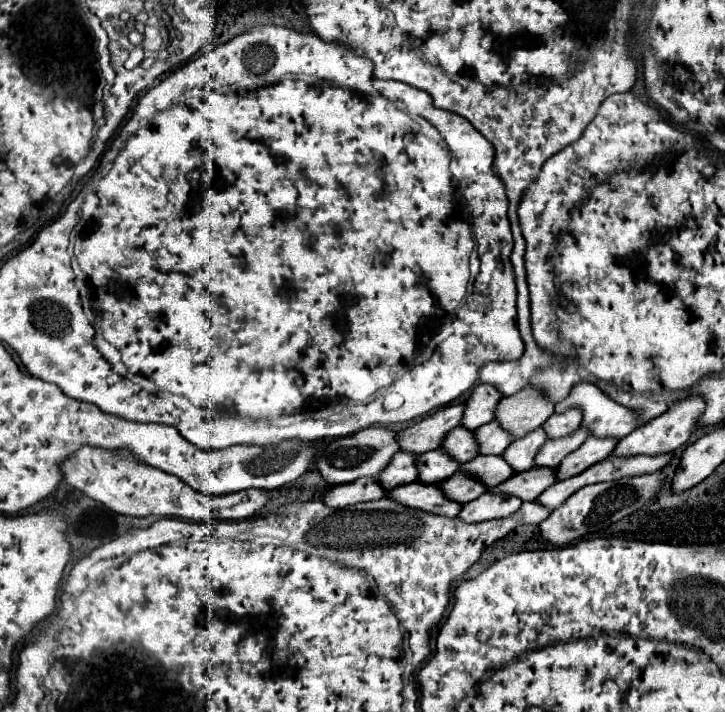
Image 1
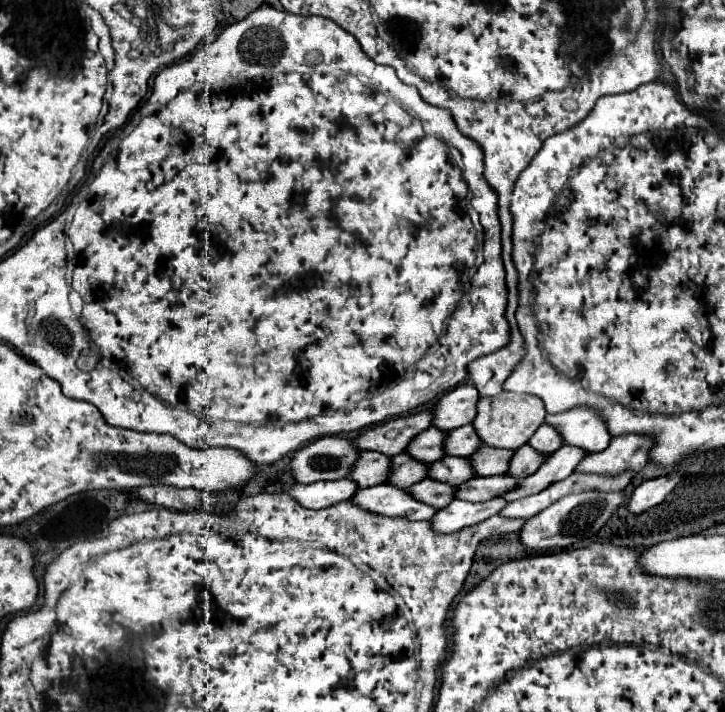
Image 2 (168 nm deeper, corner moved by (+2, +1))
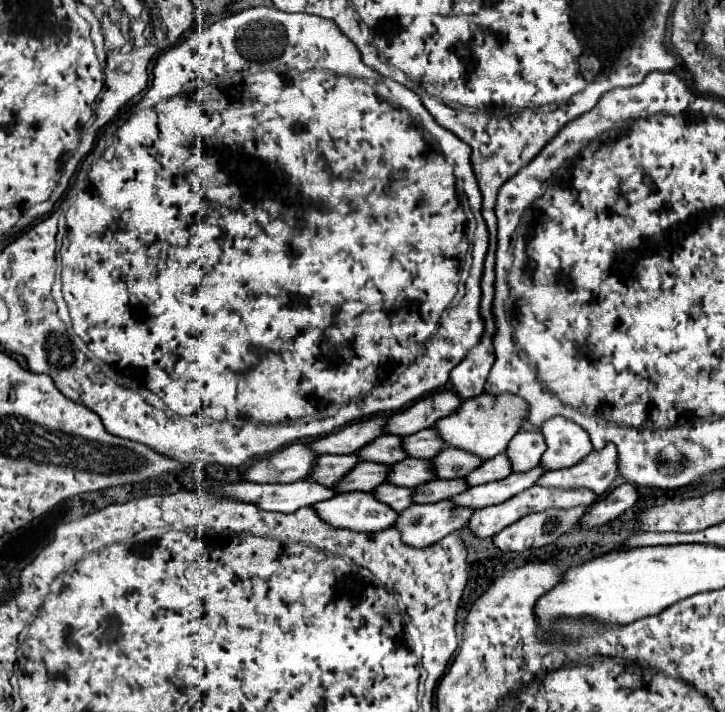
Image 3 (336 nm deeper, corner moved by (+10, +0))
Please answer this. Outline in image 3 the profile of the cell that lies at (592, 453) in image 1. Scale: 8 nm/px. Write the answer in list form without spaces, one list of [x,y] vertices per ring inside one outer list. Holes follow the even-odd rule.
[[[534,467],[526,473],[512,473],[502,481],[494,481],[494,483],[484,483],[478,487],[470,487],[470,491],[464,491],[462,495],[456,495],[454,499],[450,499],[454,505],[458,507],[470,507],[470,509],[482,509],[482,507],[490,507],[490,505],[498,505],[506,499],[510,499],[512,495],[524,491],[526,487],[536,485],[538,477],[544,473],[542,467]]]

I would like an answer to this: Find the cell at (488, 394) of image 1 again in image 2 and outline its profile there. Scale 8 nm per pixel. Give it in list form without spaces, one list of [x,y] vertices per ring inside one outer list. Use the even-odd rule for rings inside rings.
[[[460,384],[452,392],[444,394],[434,406],[434,426],[440,430],[454,430],[472,424],[472,418],[478,414],[478,400],[480,396],[474,384]]]

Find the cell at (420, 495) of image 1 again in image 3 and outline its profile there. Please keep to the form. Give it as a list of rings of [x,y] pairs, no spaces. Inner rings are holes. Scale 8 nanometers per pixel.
[[[338,493],[334,499],[314,503],[312,509],[318,517],[336,529],[350,529],[362,533],[374,533],[390,527],[398,513],[380,503],[372,493]]]

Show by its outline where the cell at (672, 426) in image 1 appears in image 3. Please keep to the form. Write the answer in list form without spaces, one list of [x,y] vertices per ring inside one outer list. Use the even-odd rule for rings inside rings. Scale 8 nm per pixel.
[[[610,443],[602,451],[592,451],[586,459],[572,465],[570,469],[556,469],[542,473],[538,485],[558,489],[590,489],[596,495],[606,493],[610,483],[616,479],[616,447]]]

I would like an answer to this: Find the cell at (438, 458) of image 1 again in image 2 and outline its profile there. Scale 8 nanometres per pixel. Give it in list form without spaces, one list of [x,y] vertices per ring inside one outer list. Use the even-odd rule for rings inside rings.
[[[402,452],[392,458],[392,474],[388,478],[390,484],[396,484],[408,490],[410,486],[414,486],[424,478],[428,478],[428,464],[412,458],[408,452]]]

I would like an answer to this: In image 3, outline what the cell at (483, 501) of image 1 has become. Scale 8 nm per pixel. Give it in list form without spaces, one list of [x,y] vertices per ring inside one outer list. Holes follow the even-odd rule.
[[[450,501],[410,505],[398,515],[394,529],[400,531],[406,545],[428,547],[446,537],[448,533],[462,529],[470,521],[472,513],[472,509],[456,507]]]

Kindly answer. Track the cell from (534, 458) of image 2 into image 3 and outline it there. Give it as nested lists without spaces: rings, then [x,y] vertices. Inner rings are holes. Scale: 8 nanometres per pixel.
[[[502,453],[502,455],[496,455],[494,459],[484,461],[482,467],[478,467],[470,475],[466,475],[466,483],[470,483],[470,485],[482,485],[482,483],[490,483],[490,481],[504,479],[510,473],[512,473],[510,459],[508,459],[508,455]]]

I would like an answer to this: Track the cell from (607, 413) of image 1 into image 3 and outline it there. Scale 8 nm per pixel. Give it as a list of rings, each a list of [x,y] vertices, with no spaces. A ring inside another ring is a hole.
[[[552,417],[540,427],[540,431],[548,447],[542,455],[542,467],[546,469],[572,467],[592,451],[588,433],[568,419]]]

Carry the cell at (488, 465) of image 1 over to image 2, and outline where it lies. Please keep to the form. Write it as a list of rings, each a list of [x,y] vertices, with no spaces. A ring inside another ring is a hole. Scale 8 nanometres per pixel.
[[[444,456],[440,462],[430,464],[428,476],[442,480],[442,482],[450,482],[454,486],[460,486],[462,482],[468,482],[470,478],[476,478],[478,474],[474,474],[474,468],[468,458]]]

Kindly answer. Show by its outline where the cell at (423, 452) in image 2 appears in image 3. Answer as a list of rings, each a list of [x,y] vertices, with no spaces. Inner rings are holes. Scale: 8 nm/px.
[[[380,435],[378,439],[374,439],[374,443],[368,443],[356,455],[362,461],[374,461],[374,463],[386,463],[386,465],[394,465],[406,459],[406,453],[402,449],[402,437],[398,435]]]

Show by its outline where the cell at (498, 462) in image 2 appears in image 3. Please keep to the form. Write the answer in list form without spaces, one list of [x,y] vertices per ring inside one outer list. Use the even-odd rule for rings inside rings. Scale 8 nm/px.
[[[444,447],[430,463],[438,479],[458,479],[480,467],[482,459],[456,447]]]

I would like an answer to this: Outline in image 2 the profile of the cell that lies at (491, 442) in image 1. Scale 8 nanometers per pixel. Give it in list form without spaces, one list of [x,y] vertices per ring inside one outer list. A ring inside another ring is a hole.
[[[472,424],[450,430],[450,434],[446,438],[446,454],[448,456],[464,456],[464,458],[468,458],[470,454],[476,454],[480,446],[482,446],[482,440],[478,438]]]

